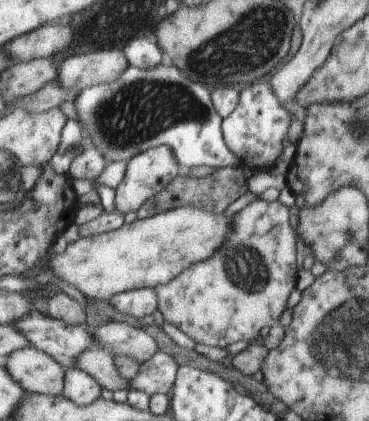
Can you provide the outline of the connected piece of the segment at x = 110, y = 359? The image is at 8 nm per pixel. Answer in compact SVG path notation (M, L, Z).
M92 344L76 358L74 368L90 374L106 390L128 390L130 381L118 372L114 360L115 356L112 356L108 350Z

